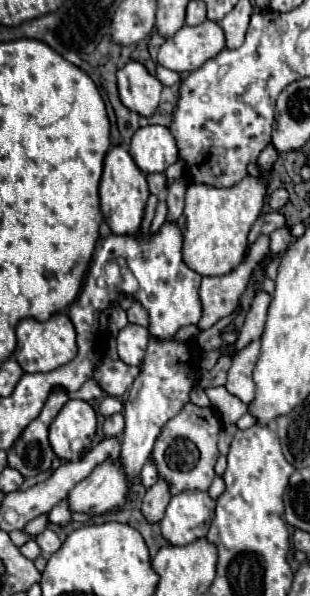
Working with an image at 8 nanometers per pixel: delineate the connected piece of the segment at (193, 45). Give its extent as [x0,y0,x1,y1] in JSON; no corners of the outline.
[157,20,225,72]

